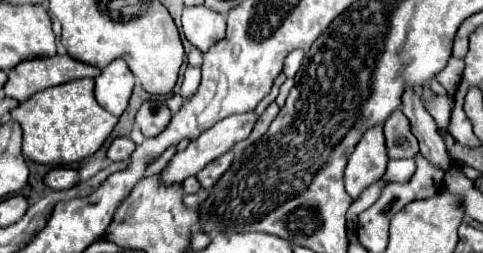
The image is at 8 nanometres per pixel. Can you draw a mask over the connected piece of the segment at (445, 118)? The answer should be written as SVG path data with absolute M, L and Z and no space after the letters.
M443 95L443 97L435 97L433 101L425 103L425 107L427 107L427 111L433 115L433 119L437 121L437 127L439 127L439 129L447 129L447 127L449 127L449 119L451 119L451 107L453 107L453 103L449 101L447 95Z

